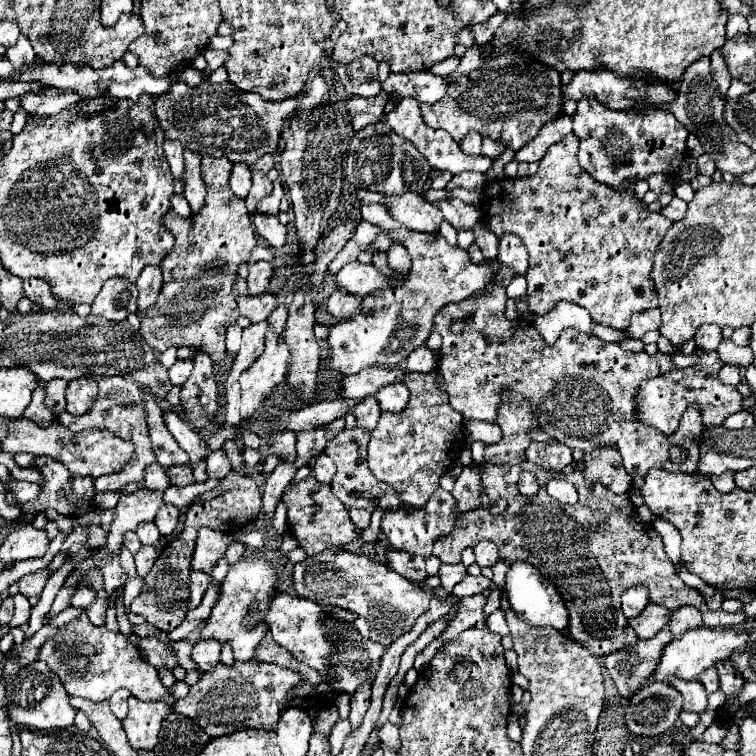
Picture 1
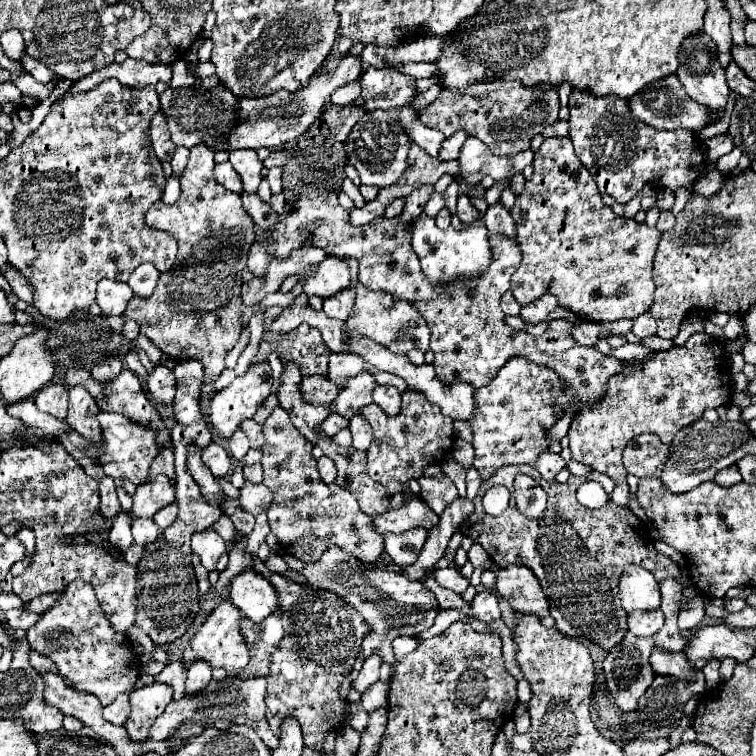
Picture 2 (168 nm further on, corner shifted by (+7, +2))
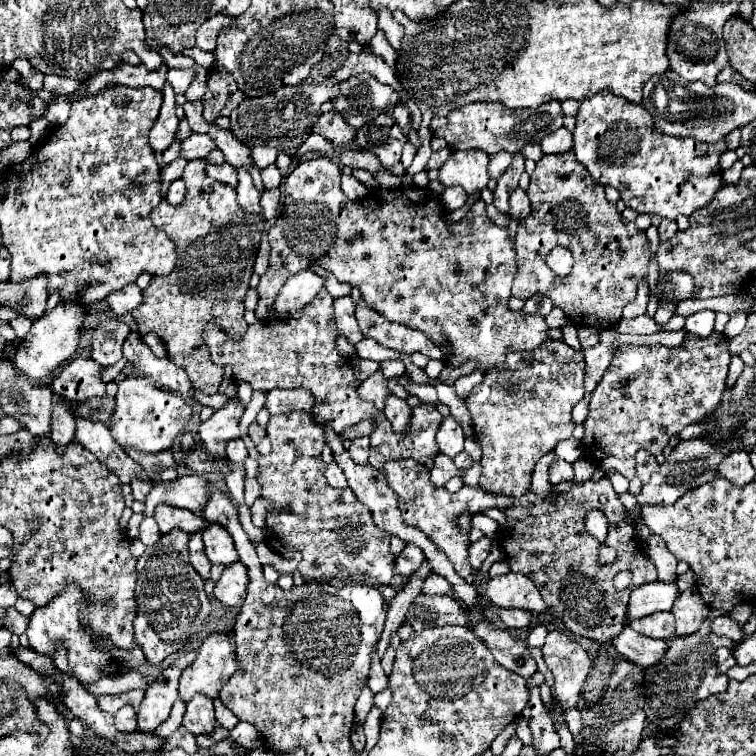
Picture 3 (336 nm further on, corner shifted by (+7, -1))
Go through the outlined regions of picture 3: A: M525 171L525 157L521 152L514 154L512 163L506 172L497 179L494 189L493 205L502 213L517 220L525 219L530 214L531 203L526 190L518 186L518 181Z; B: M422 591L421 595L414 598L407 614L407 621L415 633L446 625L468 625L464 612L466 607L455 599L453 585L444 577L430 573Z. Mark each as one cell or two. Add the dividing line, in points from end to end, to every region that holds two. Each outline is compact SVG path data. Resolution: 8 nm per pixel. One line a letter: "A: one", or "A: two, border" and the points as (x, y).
A: two, border (518, 187), (509, 195), (509, 214)
B: two, border (423, 593), (446, 594), (454, 598)

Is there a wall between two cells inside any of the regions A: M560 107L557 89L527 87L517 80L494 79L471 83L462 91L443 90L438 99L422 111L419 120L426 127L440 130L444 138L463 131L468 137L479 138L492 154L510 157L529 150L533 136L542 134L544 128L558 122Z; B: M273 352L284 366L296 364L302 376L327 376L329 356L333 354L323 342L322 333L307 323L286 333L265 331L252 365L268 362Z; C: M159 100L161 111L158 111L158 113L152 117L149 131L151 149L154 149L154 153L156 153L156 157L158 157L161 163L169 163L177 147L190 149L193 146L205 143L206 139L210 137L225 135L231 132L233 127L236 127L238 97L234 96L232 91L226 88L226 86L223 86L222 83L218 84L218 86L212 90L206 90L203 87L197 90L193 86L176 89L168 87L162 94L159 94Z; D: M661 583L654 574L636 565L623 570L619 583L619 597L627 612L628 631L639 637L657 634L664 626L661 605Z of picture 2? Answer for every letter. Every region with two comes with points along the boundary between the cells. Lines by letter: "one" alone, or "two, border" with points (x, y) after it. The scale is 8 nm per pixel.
A: one
B: one
C: two, border (161, 110), (166, 118), (170, 138), (176, 147)
D: two, border (658, 609), (635, 610), (627, 613)

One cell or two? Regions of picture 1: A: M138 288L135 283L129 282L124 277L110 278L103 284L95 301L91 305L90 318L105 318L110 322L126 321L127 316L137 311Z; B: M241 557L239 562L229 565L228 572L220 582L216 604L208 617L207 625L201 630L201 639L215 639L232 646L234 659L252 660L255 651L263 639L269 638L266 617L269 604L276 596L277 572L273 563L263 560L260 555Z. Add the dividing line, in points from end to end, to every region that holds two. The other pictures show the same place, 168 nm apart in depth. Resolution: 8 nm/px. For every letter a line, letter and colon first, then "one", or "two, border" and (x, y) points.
A: one
B: one

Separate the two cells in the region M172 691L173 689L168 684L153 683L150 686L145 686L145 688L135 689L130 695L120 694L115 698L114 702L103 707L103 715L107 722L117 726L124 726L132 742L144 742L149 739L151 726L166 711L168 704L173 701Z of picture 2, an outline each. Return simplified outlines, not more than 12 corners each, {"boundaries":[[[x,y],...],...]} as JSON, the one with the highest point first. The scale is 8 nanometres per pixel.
{"boundaries":[[[168,684],[131,692],[125,730],[132,742],[149,739],[151,726],[173,701]],[[129,695],[103,707],[107,722],[124,726],[131,713]]]}

